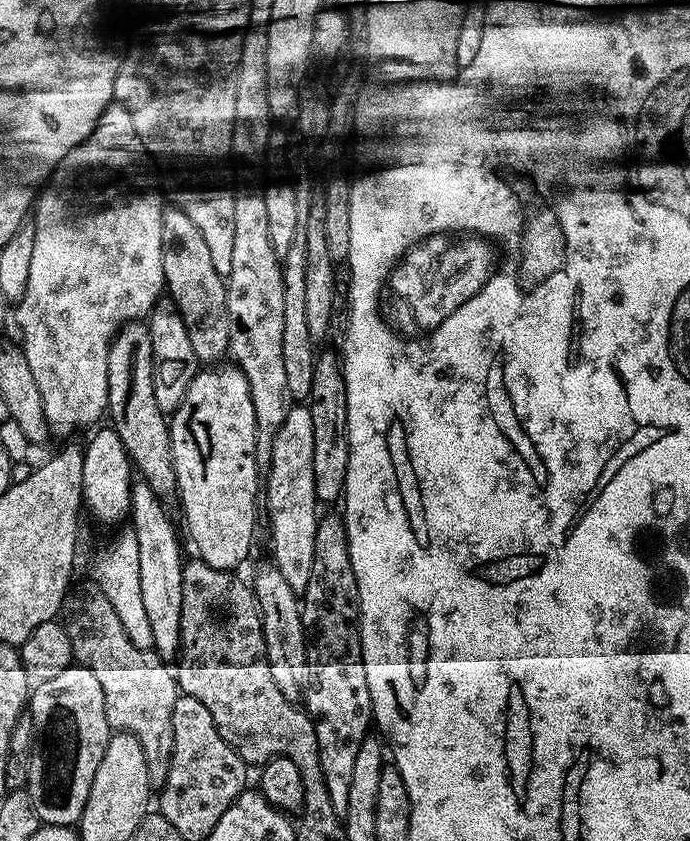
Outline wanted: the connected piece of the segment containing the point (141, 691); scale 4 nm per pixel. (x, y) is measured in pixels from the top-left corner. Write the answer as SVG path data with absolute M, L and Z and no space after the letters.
M98 586L91 587L69 591L64 597L62 623L70 638L72 655L77 665L94 670L102 685L109 729L132 732L140 739L146 754L149 785L161 788L176 745L172 715L178 699L177 677L155 651L138 650L138 646L126 638L122 621L114 614L114 606L110 606L106 594L102 594Z

